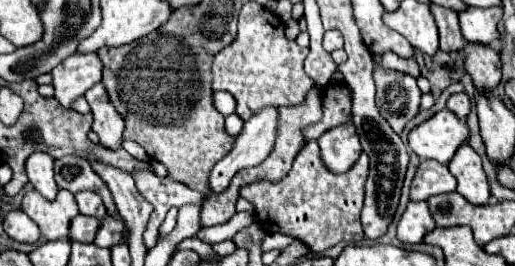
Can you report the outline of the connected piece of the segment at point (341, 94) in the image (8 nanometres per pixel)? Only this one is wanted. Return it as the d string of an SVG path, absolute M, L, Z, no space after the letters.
M328 84L322 92L322 120L316 122L314 126L310 126L310 130L306 130L306 138L304 140L314 140L320 138L326 130L348 122L350 116L350 96L348 90L344 88L344 84Z

